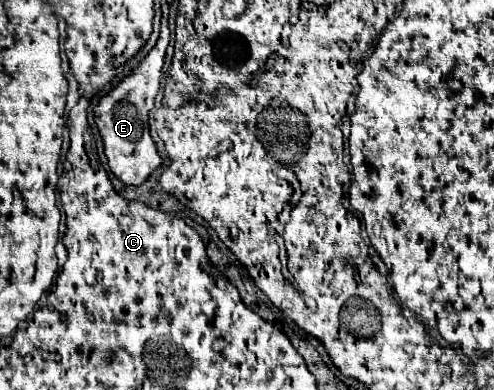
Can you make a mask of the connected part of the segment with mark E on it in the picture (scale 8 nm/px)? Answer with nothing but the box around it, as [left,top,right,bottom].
[95,17,167,185]

